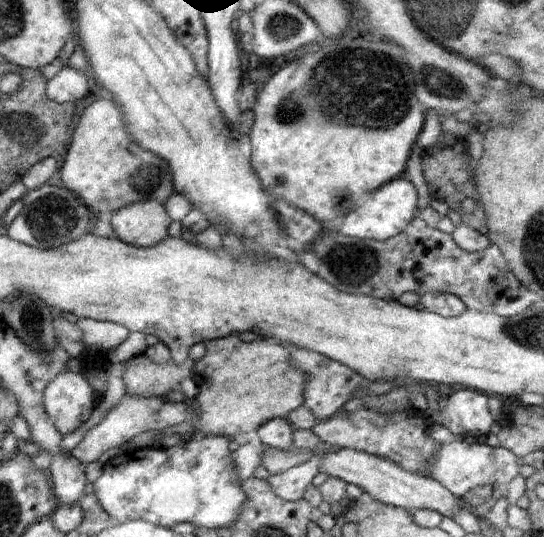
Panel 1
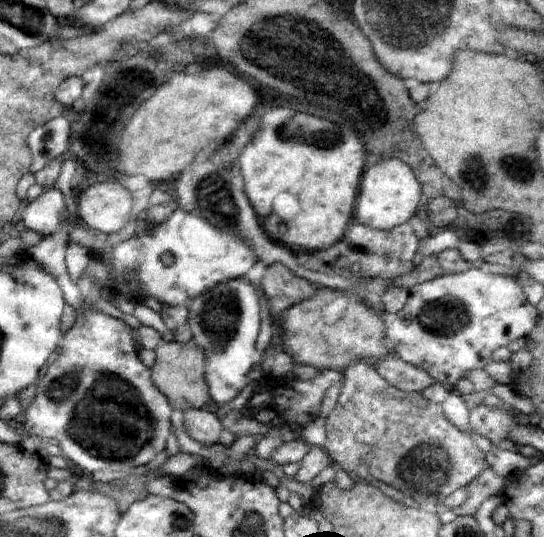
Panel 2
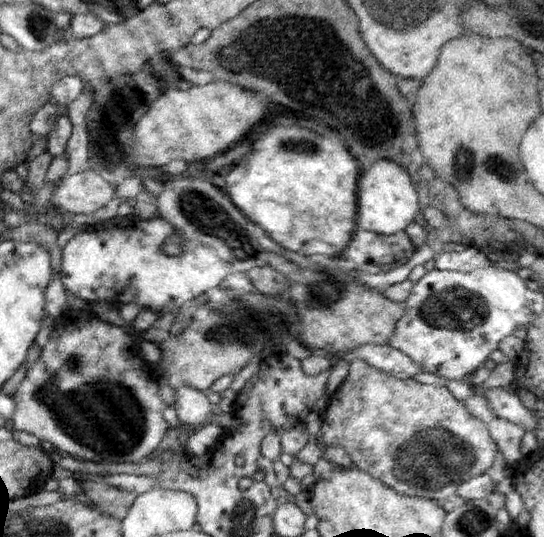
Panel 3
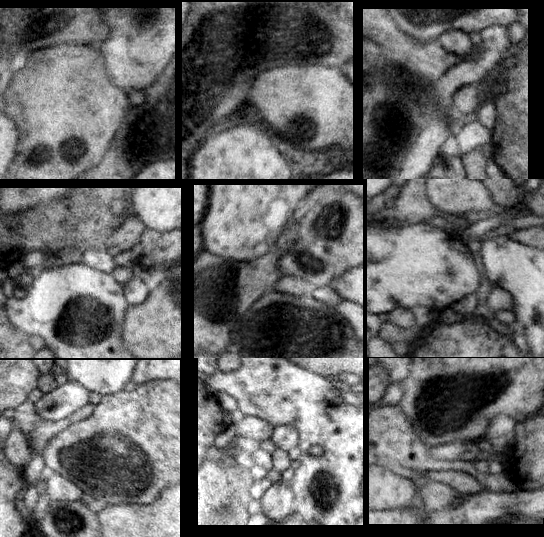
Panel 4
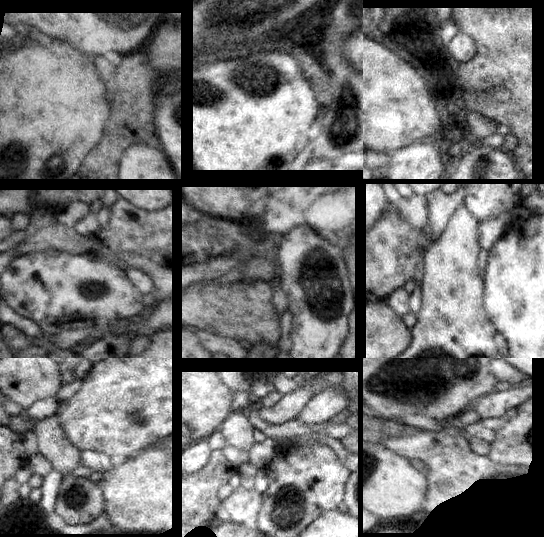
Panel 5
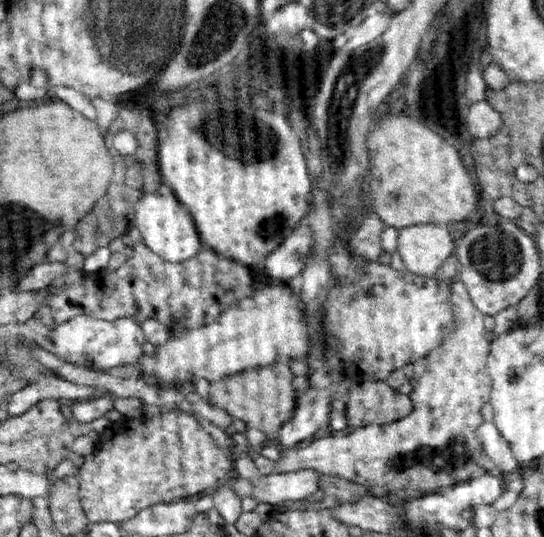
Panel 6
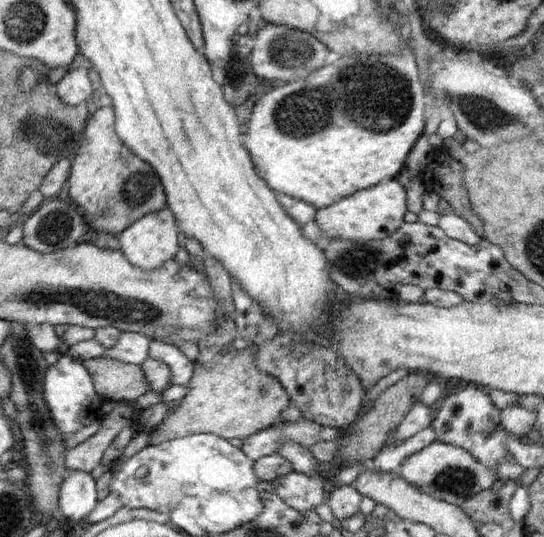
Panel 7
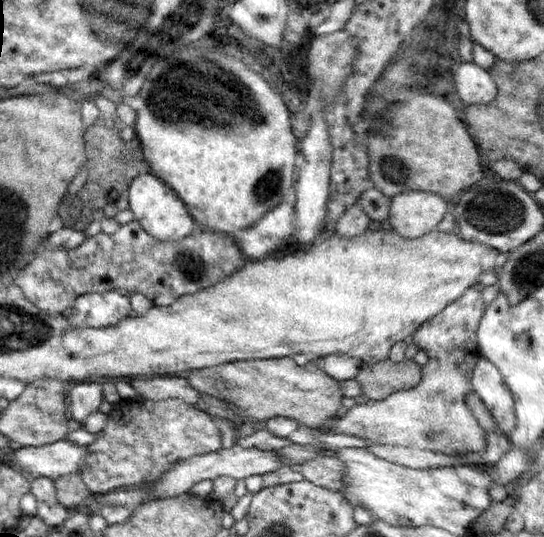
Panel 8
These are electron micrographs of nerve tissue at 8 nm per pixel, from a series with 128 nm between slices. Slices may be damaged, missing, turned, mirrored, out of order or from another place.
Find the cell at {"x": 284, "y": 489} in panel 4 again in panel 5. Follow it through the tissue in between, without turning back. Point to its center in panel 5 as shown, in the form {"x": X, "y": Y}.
{"x": 243, "y": 504}

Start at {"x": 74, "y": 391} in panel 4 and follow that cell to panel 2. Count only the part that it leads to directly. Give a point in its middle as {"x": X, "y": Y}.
{"x": 529, "y": 436}

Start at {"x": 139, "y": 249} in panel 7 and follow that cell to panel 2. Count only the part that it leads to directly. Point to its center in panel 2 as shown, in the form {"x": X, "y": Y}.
{"x": 104, "y": 207}

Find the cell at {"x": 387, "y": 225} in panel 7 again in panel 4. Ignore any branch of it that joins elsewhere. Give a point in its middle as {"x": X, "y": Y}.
{"x": 164, "y": 199}

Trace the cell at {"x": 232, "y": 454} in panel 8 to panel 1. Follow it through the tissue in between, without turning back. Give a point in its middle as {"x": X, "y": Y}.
{"x": 387, "y": 484}

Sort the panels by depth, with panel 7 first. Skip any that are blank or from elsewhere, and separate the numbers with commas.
7, 1, 8, 6, 5, 2, 3, 4

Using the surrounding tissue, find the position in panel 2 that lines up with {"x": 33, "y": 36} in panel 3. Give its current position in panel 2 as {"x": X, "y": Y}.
{"x": 26, "y": 42}

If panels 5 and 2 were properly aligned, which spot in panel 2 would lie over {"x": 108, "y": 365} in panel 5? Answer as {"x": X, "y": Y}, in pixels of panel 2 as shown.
{"x": 427, "y": 410}

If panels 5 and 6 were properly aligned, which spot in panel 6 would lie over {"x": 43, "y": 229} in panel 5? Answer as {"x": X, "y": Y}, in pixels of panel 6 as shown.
{"x": 66, "y": 277}

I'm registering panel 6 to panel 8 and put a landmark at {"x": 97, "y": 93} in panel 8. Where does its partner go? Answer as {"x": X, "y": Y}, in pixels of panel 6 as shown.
{"x": 101, "y": 116}

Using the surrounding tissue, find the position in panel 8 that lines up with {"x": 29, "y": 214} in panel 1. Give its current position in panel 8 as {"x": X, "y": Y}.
{"x": 522, "y": 207}

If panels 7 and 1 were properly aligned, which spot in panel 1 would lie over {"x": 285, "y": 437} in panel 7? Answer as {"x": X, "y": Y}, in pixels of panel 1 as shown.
{"x": 287, "y": 434}

